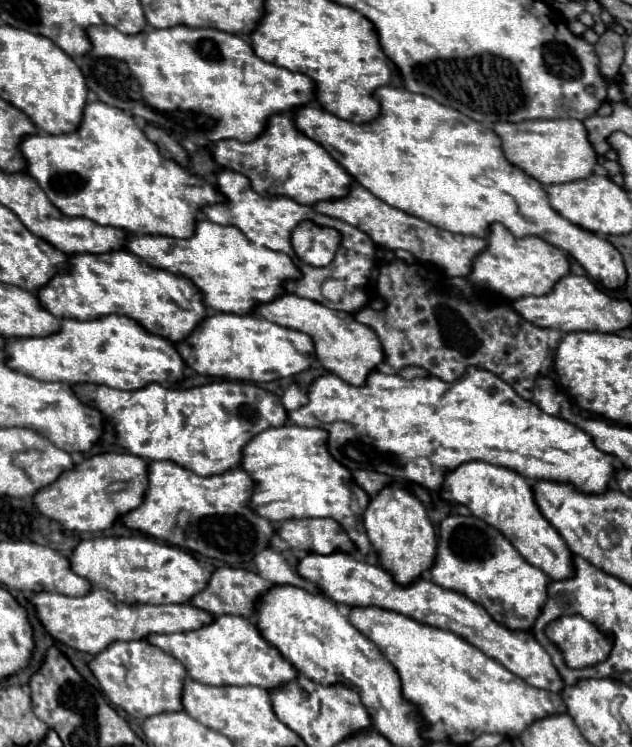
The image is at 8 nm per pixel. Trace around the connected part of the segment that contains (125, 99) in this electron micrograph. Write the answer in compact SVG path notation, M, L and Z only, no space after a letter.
M94 25L88 29L88 35L92 41L92 51L84 59L84 69L92 69L84 71L88 89L112 107L138 115L148 123L184 137L198 135L208 141L254 141L266 129L272 115L294 111L310 101L316 101L316 83L308 75L292 73L284 67L262 61L254 53L250 41L242 35L232 35L218 29L194 29L186 25L146 29L138 35L124 35L110 25Z

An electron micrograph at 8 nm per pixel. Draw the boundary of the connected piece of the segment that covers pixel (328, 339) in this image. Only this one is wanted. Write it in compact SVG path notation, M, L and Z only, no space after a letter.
M284 295L272 303L258 305L256 313L264 319L278 323L282 327L290 327L302 333L308 333L316 345L316 355L320 363L334 375L342 377L350 385L366 385L366 377L384 361L384 349L374 329L362 325L354 319L352 313L328 309L316 301L302 299L296 295Z

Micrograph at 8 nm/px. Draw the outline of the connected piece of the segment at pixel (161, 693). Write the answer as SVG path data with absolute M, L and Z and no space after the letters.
M146 639L112 643L94 657L90 669L102 685L106 697L132 717L144 719L164 711L182 711L182 689L188 681L188 671L176 657L150 645Z

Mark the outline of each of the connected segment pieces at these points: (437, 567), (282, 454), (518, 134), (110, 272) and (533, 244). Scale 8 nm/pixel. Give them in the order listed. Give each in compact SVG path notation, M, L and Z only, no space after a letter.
M450 515L440 523L438 555L430 575L436 585L458 591L474 603L480 603L494 621L506 625L508 629L522 631L530 631L538 619L546 603L546 589L550 583L550 577L530 565L508 539L472 515Z
M282 425L258 433L244 449L242 469L256 481L252 509L280 523L284 519L332 517L346 531L356 527L360 511L352 511L352 473L328 453L328 431L316 427Z
M552 119L552 121L522 121L522 123L496 123L494 131L502 139L502 149L510 163L524 169L528 175L538 179L542 185L558 185L568 181L586 179L594 173L594 165L598 161L592 143L588 141L588 131L578 119Z
M112 251L106 255L90 255L90 253L74 255L70 259L70 269L64 275L56 275L46 287L42 287L38 293L38 299L52 315L56 315L60 319L72 317L72 319L80 319L80 321L90 321L90 319L98 319L98 317L112 315L112 313L126 315L126 317L138 321L150 333L164 335L166 339L170 339L174 343L188 337L188 333L192 333L200 325L200 321L206 319L204 295L188 277L150 267L148 263L144 263L140 257L136 257L130 251Z
M494 223L488 235L488 247L474 261L470 281L482 289L492 289L504 299L520 299L528 295L548 295L552 287L570 273L568 257L562 249L548 245L540 237L514 237L504 225Z

